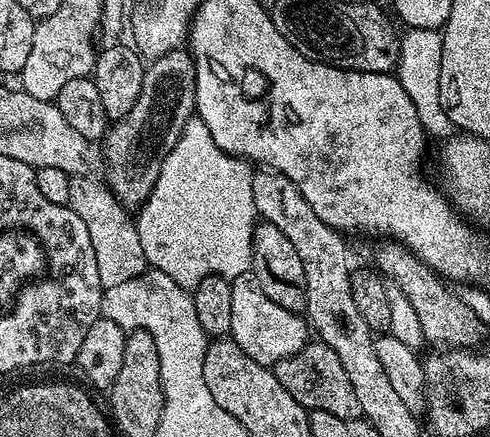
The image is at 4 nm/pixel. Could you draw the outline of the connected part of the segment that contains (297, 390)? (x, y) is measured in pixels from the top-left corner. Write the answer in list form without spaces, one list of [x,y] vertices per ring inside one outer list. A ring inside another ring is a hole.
[[[318,340],[308,341],[293,356],[285,356],[285,360],[276,362],[274,367],[277,380],[281,380],[281,388],[297,400],[308,412],[324,410],[333,416],[342,418],[360,417],[357,396],[353,392],[353,384],[349,384],[349,376],[345,376],[345,368],[341,368],[341,360],[337,360],[337,352]]]

